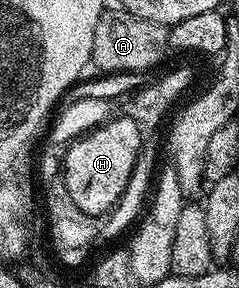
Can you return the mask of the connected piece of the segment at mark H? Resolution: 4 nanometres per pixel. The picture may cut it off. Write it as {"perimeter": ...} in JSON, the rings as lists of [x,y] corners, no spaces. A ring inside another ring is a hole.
{"perimeter":[[[126,115],[112,116],[98,128],[71,142],[62,166],[63,186],[81,211],[90,217],[102,218],[102,213],[109,212],[115,204],[116,208],[124,200],[127,184],[139,160],[141,144],[137,123],[133,123],[133,119]]]}

